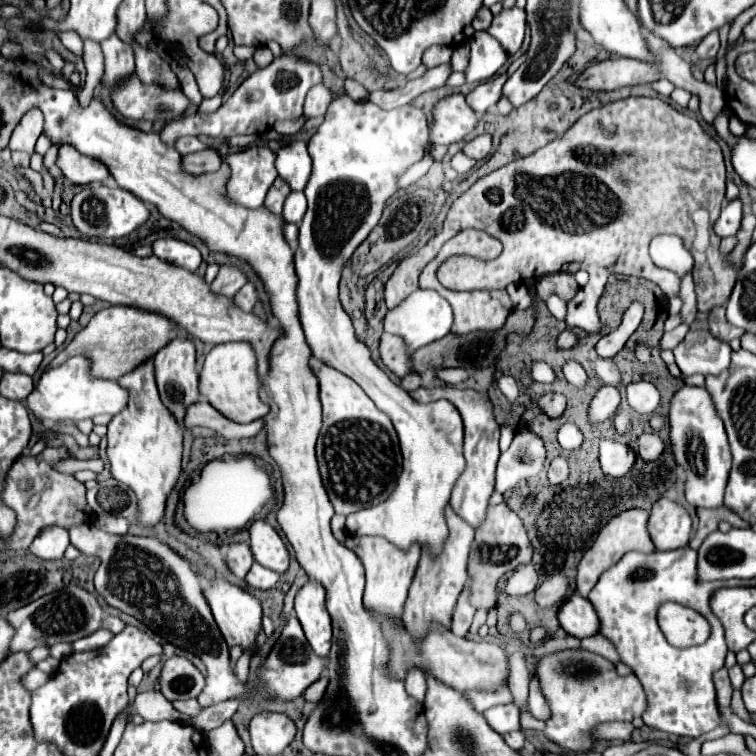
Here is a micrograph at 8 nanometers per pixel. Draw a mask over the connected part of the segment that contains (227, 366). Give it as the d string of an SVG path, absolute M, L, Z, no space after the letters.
M222 343L212 347L206 355L202 373L200 373L200 395L220 411L226 419L234 423L250 423L262 419L270 407L264 405L258 397L260 379L256 373L256 355L248 343Z

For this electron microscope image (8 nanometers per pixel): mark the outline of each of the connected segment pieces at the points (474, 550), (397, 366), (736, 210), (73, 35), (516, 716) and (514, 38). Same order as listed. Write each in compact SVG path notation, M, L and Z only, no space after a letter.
M500 503L486 509L486 519L476 527L474 541L470 545L468 557L468 591L470 603L480 609L492 609L498 599L498 581L508 573L514 571L518 565L528 563L532 559L532 545L528 535L524 533L524 525L516 513L508 509L508 505Z
M382 333L380 337L380 357L384 361L384 365L398 375L400 379L404 375L410 373L410 365L408 365L408 349L404 349L404 341L400 341L400 337L390 335L390 333Z
M736 199L722 207L722 213L714 225L714 231L718 237L736 235L736 231L740 229L740 221L742 221L742 203L740 199Z
M64 31L64 33L58 33L60 35L60 41L64 43L66 49L70 49L74 55L82 57L82 39L76 31Z
M514 703L490 707L484 711L484 719L492 729L520 729L520 711Z
M512 7L512 9L502 9L498 15L494 15L492 27L488 33L496 37L508 55L516 53L524 41L524 31L526 31L526 21L524 21L524 9Z

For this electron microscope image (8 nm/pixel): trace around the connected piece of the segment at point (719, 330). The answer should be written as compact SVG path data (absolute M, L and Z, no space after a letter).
M726 305L714 307L708 313L708 327L714 333L714 337L718 337L722 341L732 341L734 337L740 337L744 333L744 331L740 331L738 327L734 327L726 321Z

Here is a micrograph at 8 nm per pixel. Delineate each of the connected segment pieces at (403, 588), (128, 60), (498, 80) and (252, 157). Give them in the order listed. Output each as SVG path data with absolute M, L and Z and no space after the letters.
M362 535L362 537L350 537L346 539L346 547L352 549L364 563L366 569L366 591L364 591L364 605L370 611L376 611L384 617L390 619L398 619L402 617L402 609L404 609L404 601L408 597L408 587L414 579L416 573L416 565L420 559L420 545L410 545L410 549L402 551L396 545L392 545L390 541L386 541L384 537L370 537L370 535Z
M116 33L108 37L102 45L104 53L104 81L108 85L114 85L116 81L124 79L126 75L134 73L134 53L128 43L124 43Z
M498 75L486 83L480 83L478 87L474 87L468 95L466 101L468 105L476 111L476 113L486 113L488 109L492 109L500 95L502 95L502 85L506 83L506 75Z
M258 145L226 155L226 161L232 167L232 175L226 183L228 197L250 209L260 207L264 203L266 191L278 177L274 159L276 153L270 147Z

